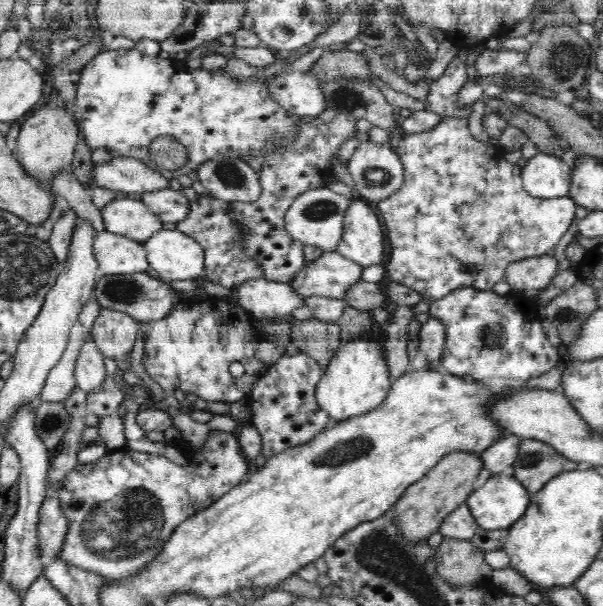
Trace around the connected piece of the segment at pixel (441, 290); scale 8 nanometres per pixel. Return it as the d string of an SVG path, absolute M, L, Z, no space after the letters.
M460 50L444 73L430 83L425 109L441 116L441 121L434 128L407 135L399 142L396 151L404 169L404 182L392 196L376 203L390 244L385 266L388 278L412 288L428 302L444 298L460 288L491 291L496 282L504 279L509 264L542 256L554 249L576 216L577 204L572 197L538 199L530 196L523 187L521 168L506 161L501 148L472 137L468 117L474 110L473 104L457 104L459 93L469 80L464 64L469 51Z

